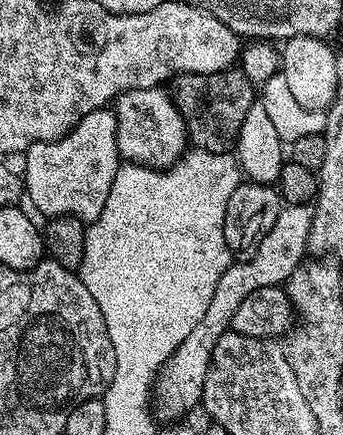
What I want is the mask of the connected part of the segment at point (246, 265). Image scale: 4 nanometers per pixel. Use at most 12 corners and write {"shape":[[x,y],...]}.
{"shape":[[284,205],[261,248],[232,261],[205,316],[155,380],[153,410],[200,405],[241,300],[283,286],[309,252],[315,207]]}

